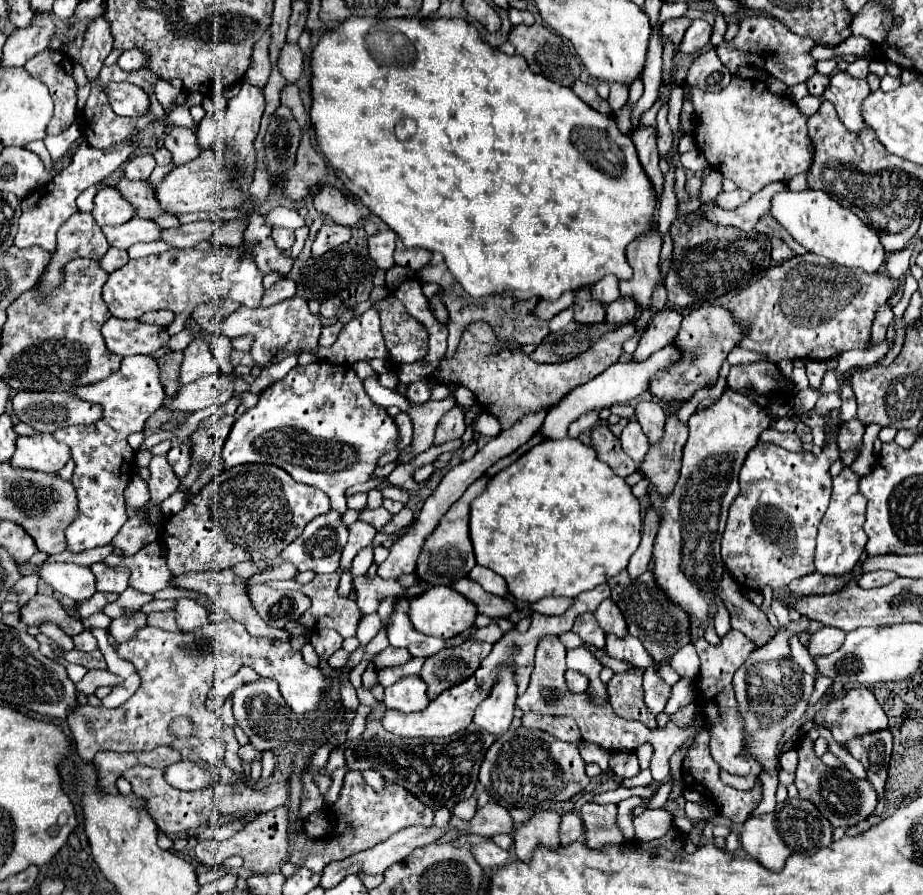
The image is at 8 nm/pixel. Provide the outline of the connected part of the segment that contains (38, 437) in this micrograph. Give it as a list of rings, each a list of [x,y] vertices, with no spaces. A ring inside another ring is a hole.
[[[36,433],[16,439],[16,453],[10,459],[12,467],[38,469],[46,473],[58,473],[70,459],[70,449],[56,441],[50,433]]]

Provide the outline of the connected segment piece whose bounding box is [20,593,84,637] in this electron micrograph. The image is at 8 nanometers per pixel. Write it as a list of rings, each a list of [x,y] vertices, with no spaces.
[[[34,595],[22,609],[20,609],[22,621],[26,625],[42,625],[42,623],[54,623],[58,625],[64,633],[68,633],[70,637],[78,635],[84,631],[84,625],[80,619],[70,617],[62,603],[50,595]]]

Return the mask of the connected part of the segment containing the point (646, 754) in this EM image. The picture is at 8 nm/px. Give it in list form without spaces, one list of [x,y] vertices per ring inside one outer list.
[[[644,743],[636,749],[636,755],[638,755],[638,761],[640,761],[640,769],[648,769],[650,765],[650,759],[652,759],[652,745],[650,743]]]

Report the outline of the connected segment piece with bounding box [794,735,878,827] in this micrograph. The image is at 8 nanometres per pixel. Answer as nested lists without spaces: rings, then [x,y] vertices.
[[[808,735],[800,737],[800,741],[796,743],[796,751],[798,751],[798,769],[796,769],[794,785],[798,787],[798,797],[812,801],[820,809],[820,813],[832,823],[832,827],[856,825],[858,821],[866,819],[874,811],[878,799],[868,781],[856,779],[846,769],[828,769],[814,755],[814,741]]]

